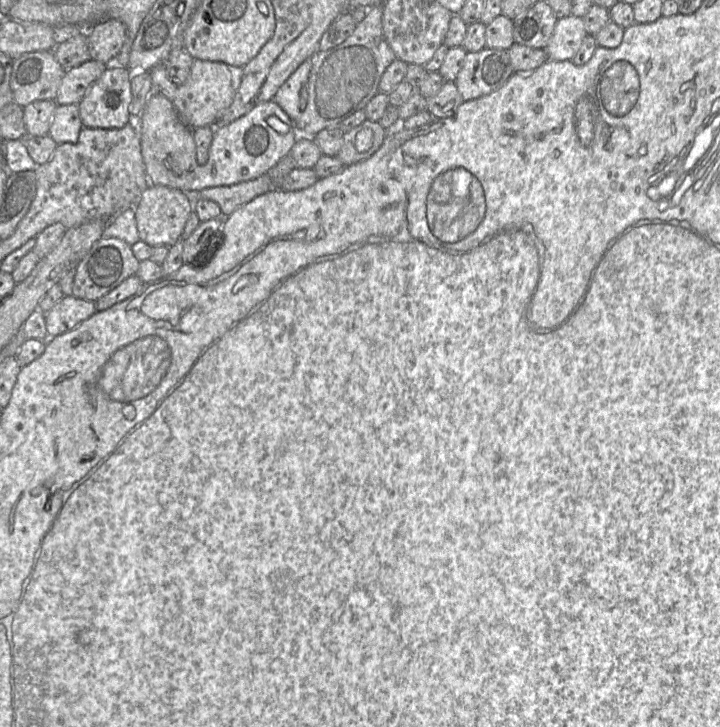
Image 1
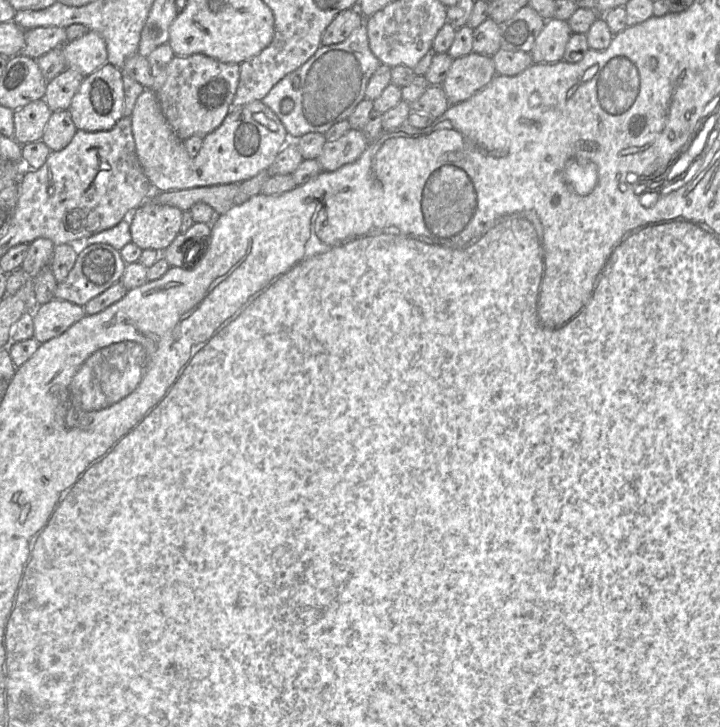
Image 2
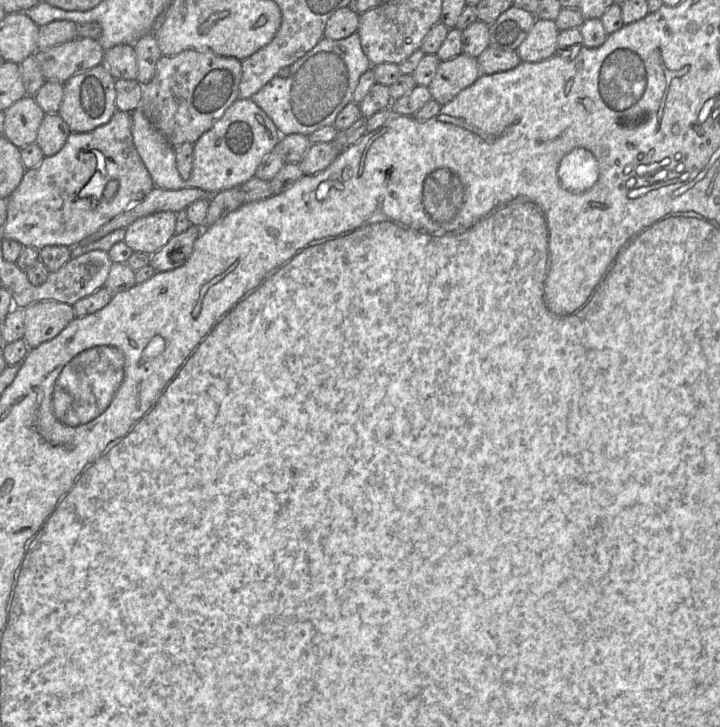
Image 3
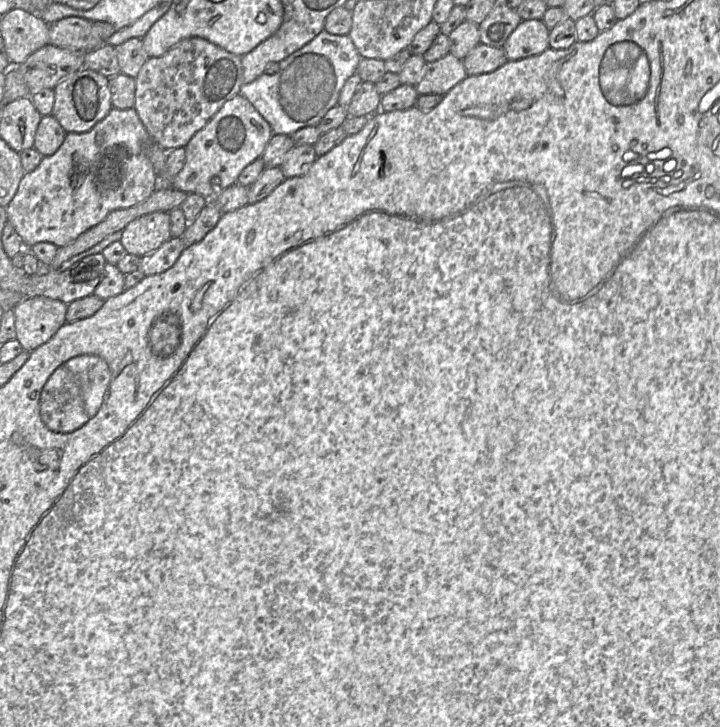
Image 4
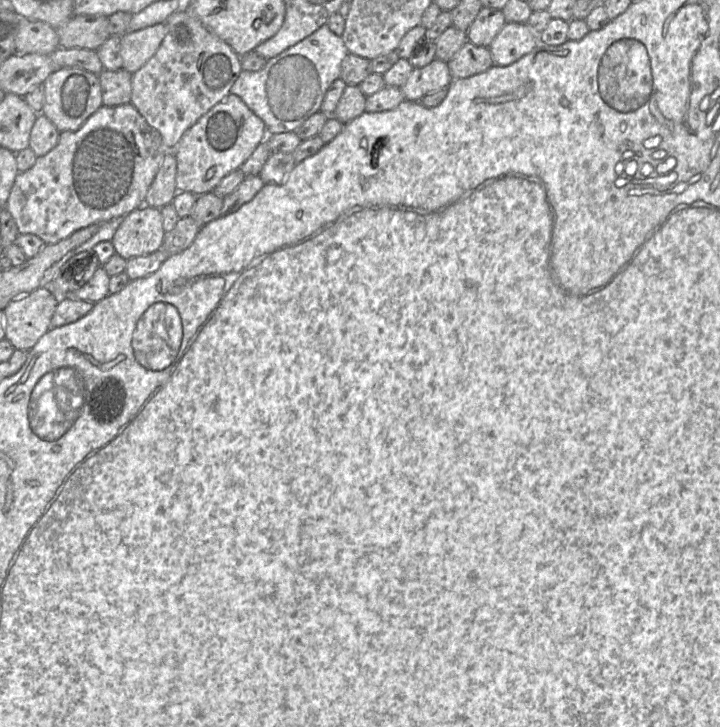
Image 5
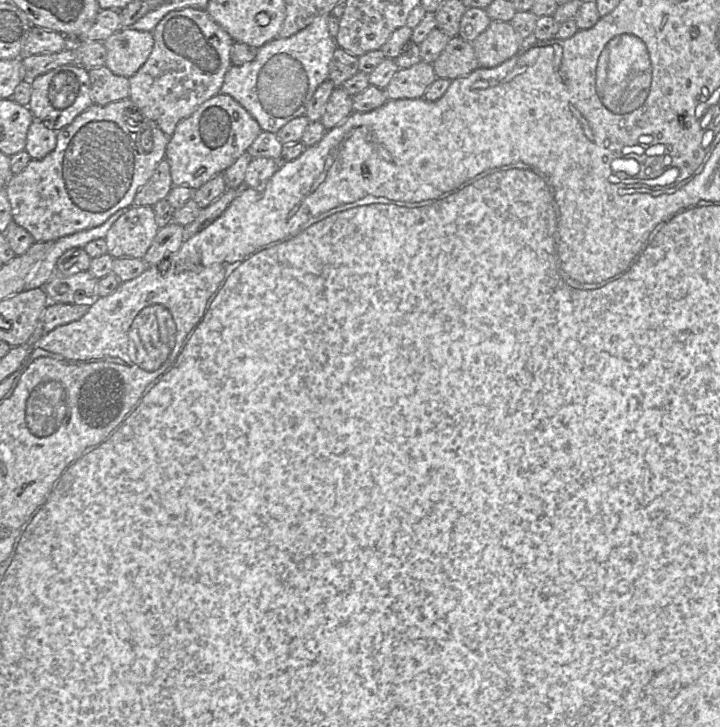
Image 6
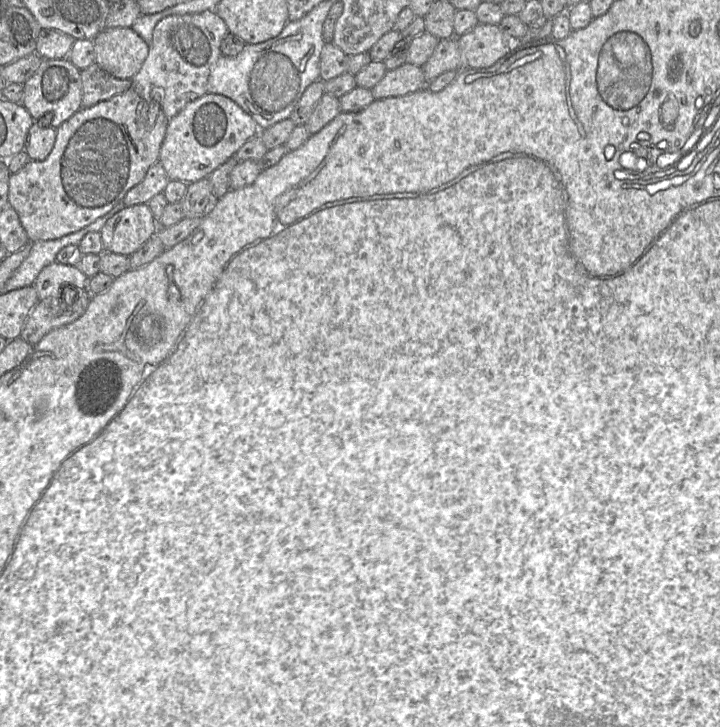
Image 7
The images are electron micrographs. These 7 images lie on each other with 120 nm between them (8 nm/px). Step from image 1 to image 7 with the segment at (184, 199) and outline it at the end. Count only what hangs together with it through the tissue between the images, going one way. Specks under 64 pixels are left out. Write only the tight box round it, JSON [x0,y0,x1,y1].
[100,204,158,257]

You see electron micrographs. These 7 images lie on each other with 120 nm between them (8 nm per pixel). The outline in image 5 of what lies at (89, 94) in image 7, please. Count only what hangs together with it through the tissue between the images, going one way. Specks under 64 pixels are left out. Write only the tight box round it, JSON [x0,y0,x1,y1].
[98,69,132,106]

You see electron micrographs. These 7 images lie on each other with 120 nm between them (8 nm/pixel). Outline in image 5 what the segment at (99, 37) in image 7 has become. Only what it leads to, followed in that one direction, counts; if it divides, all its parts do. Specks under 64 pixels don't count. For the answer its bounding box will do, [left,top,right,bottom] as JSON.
[120,23,167,73]

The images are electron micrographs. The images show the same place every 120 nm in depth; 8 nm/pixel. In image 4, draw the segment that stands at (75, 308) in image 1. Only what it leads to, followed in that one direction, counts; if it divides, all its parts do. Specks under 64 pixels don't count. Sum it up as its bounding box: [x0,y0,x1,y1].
[13,296,67,352]

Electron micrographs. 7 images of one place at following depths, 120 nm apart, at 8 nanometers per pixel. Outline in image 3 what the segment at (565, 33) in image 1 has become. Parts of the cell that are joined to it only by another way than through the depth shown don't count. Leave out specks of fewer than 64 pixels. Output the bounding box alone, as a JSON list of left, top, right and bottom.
[516,19,559,62]

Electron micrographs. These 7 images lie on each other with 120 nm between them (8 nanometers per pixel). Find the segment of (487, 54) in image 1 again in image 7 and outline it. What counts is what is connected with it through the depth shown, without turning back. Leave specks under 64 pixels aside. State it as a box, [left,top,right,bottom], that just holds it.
[372,63,427,99]

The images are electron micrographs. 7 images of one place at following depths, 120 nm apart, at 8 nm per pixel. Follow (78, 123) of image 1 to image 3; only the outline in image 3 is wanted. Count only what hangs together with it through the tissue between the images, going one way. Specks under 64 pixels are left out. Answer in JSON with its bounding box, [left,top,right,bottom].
[36,113,70,156]

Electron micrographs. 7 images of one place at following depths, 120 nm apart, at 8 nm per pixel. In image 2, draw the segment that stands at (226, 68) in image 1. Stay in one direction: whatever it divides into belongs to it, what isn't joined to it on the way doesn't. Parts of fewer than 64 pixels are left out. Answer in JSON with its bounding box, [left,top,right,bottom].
[155,54,240,141]

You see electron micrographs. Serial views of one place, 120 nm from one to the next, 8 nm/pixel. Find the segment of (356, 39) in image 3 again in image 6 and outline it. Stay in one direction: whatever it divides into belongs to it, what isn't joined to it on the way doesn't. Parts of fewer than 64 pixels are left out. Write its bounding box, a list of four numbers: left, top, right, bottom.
[220,15,337,133]

